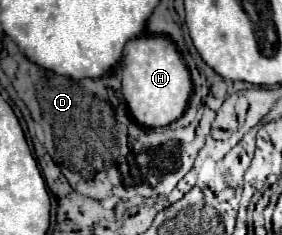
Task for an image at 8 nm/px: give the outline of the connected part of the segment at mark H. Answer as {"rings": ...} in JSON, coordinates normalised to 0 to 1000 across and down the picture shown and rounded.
{"rings":[[[489,153],[461,170],[433,238],[433,400],[475,511],[518,545],[574,545],[631,511],[684,391],[667,289],[617,179],[582,153]]]}

